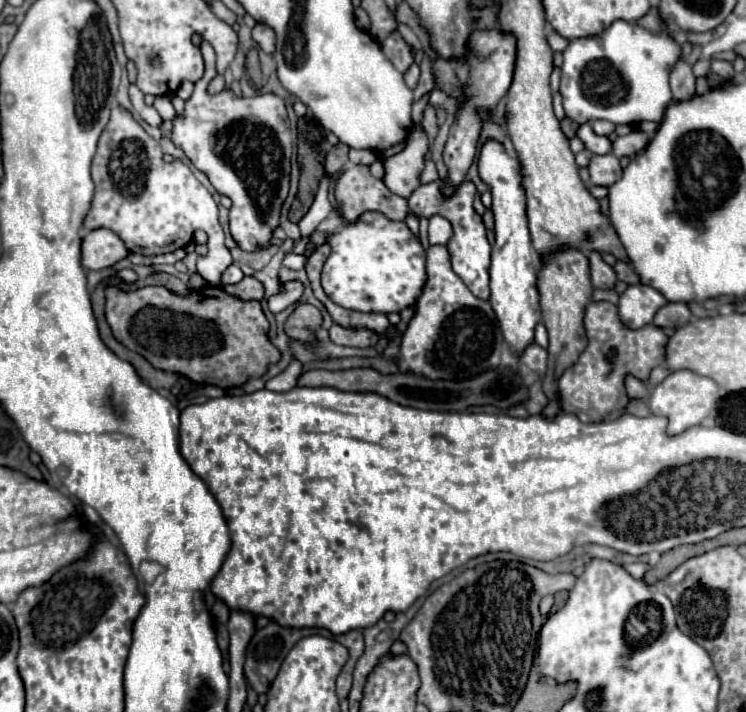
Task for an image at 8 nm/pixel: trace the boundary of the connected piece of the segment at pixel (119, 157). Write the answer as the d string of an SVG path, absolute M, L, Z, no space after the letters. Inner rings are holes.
M122 106L112 108L110 122L100 136L98 152L92 162L92 180L96 194L84 220L84 228L110 228L134 254L156 256L174 252L190 244L196 228L208 234L209 254L197 259L197 272L208 284L220 286L222 272L232 264L230 250L224 246L224 232L218 222L218 204L212 194L194 178L190 168L180 160L164 162L160 144Z

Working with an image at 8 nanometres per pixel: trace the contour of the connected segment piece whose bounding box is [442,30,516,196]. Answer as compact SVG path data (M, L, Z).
M478 30L470 38L470 84L466 88L466 100L458 108L456 120L450 128L450 136L444 148L444 164L448 168L448 176L442 180L442 194L452 196L454 190L464 182L464 176L474 160L476 142L480 136L482 120L492 112L498 110L502 98L506 96L516 64L516 36L502 30Z

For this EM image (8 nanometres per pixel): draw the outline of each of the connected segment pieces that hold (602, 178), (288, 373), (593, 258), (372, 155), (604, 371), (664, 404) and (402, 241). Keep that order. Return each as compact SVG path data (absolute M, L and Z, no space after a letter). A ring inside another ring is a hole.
M604 154L604 156L592 156L590 164L590 184L594 186L612 186L616 180L622 176L620 162L614 154Z
M294 358L290 362L290 366L282 374L274 376L272 380L268 380L265 387L268 390L276 390L276 392L286 392L286 390L290 390L290 388L296 386L296 378L300 374L302 374L302 362L298 358Z
M590 252L590 268L592 268L592 284L594 288L602 288L602 290L614 290L618 278L612 266L608 266L602 256L598 252Z
M350 150L350 162L352 164L366 164L370 166L374 160L378 160L378 154L372 150Z
M590 302L584 316L588 346L578 358L578 362L568 368L560 378L560 406L564 412L576 414L582 422L598 422L610 416L614 410L626 408L626 376L644 378L648 366L644 358L656 358L656 366L666 360L668 334L648 324L638 330L630 330L622 324L618 308L610 302ZM634 370L634 372L632 372Z
M676 370L668 374L650 394L650 410L652 414L658 416L668 416L668 434L680 434L696 424L700 424L718 404L720 398L720 388L714 380L700 376L692 370Z
M364 212L354 224L346 224L338 232L332 232L332 234L316 232L316 234L322 234L322 242L330 244L330 256L322 270L322 288L332 302L356 312L390 314L390 312L402 312L404 308L414 306L416 300L420 298L428 278L426 250L422 248L420 240L410 232L406 222L390 220L382 212Z

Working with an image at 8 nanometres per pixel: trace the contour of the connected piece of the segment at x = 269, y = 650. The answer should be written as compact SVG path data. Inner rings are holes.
M270 622L266 628L260 628L248 648L246 648L246 662L244 662L244 676L248 684L256 692L266 692L270 684L274 682L280 664L284 662L286 654L292 650L292 646L304 638L320 634L326 638L334 638L328 630L322 628L282 628L274 622Z

